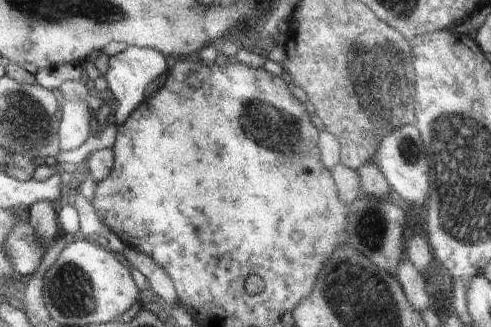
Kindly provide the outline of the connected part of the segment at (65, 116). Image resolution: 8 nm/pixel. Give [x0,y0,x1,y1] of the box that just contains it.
[59,95,92,151]

